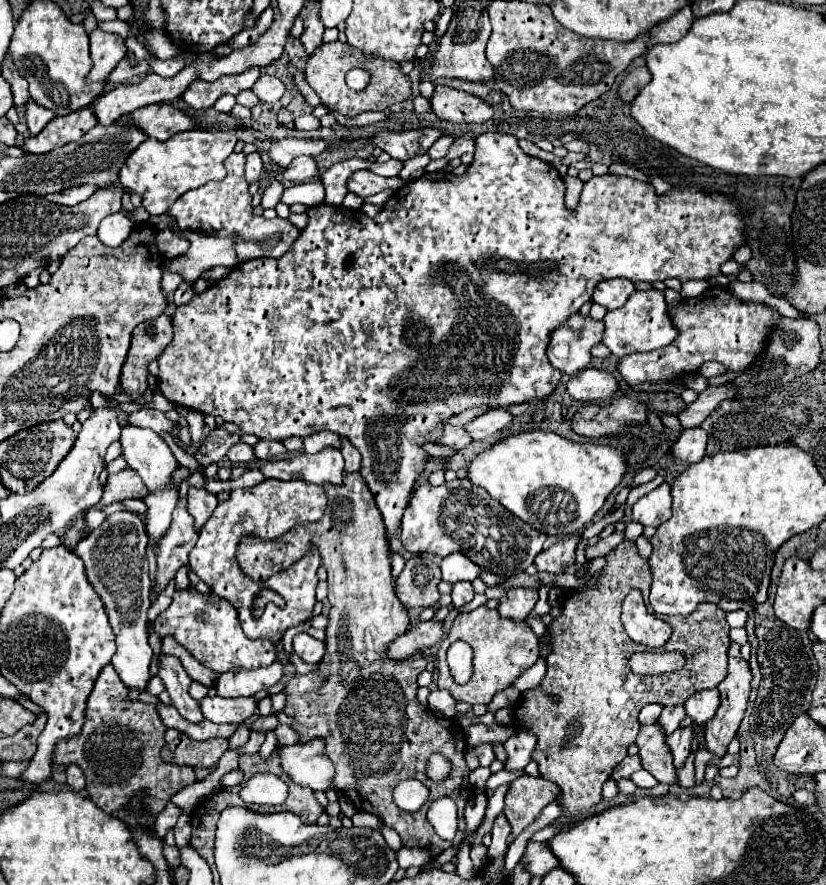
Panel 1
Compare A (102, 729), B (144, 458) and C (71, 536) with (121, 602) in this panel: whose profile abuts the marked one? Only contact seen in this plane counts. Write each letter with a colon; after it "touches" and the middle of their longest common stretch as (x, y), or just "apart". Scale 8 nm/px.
A: touches (119, 676)
B: touches (146, 531)
C: touches (79, 541)

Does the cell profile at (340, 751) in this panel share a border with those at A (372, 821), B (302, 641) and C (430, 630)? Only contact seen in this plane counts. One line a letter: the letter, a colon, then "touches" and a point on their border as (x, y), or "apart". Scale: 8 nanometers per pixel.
A: touches (372, 813)
B: touches (324, 652)
C: touches (401, 659)

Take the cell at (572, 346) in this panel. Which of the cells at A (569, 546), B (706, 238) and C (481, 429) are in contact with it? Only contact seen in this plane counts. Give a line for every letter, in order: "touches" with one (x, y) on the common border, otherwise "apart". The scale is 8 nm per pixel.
A: apart
B: touches (550, 340)
C: apart

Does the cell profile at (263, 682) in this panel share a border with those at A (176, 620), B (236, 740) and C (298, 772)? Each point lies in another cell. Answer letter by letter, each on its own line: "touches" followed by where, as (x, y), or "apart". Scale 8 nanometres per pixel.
A: touches (247, 668)
B: apart
C: apart

